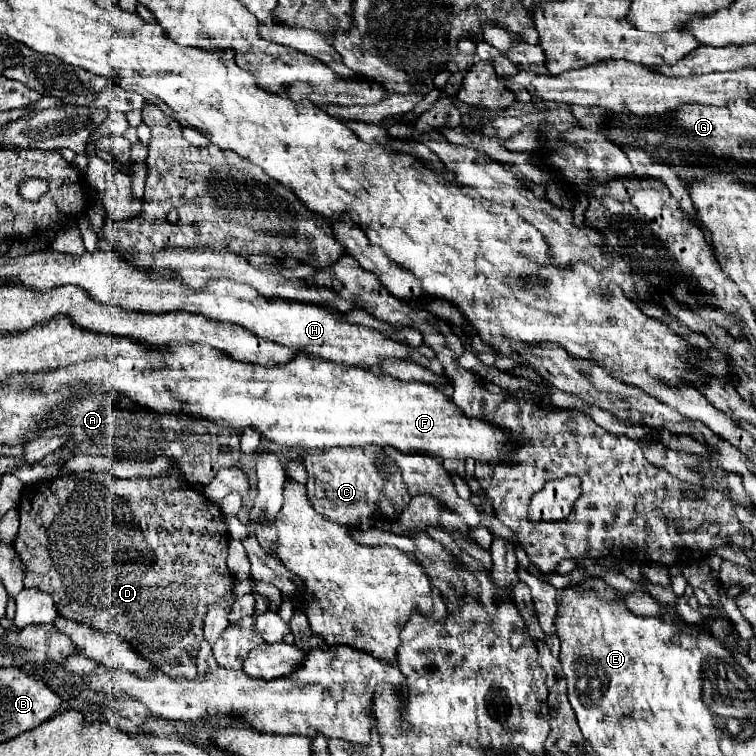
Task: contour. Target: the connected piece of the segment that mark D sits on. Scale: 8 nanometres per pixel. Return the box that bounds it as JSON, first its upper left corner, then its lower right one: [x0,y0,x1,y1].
[14,473,234,679]

